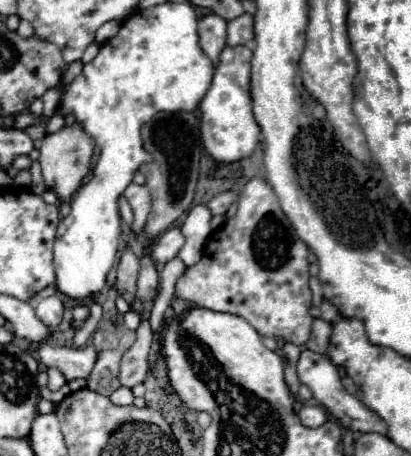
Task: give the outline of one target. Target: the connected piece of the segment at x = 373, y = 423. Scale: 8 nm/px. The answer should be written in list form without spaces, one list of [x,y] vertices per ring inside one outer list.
[[[310,349],[302,351],[300,353],[300,359],[296,363],[296,371],[298,371],[300,383],[306,383],[310,387],[310,391],[314,393],[314,399],[320,401],[342,423],[342,427],[352,429],[352,431],[362,431],[362,433],[368,433],[368,431],[386,433],[384,421],[380,421],[380,417],[376,417],[376,413],[372,413],[368,407],[364,407],[358,397],[346,393],[346,389],[344,389],[344,385],[340,381],[340,375],[338,375],[336,365],[326,355],[314,353]]]

